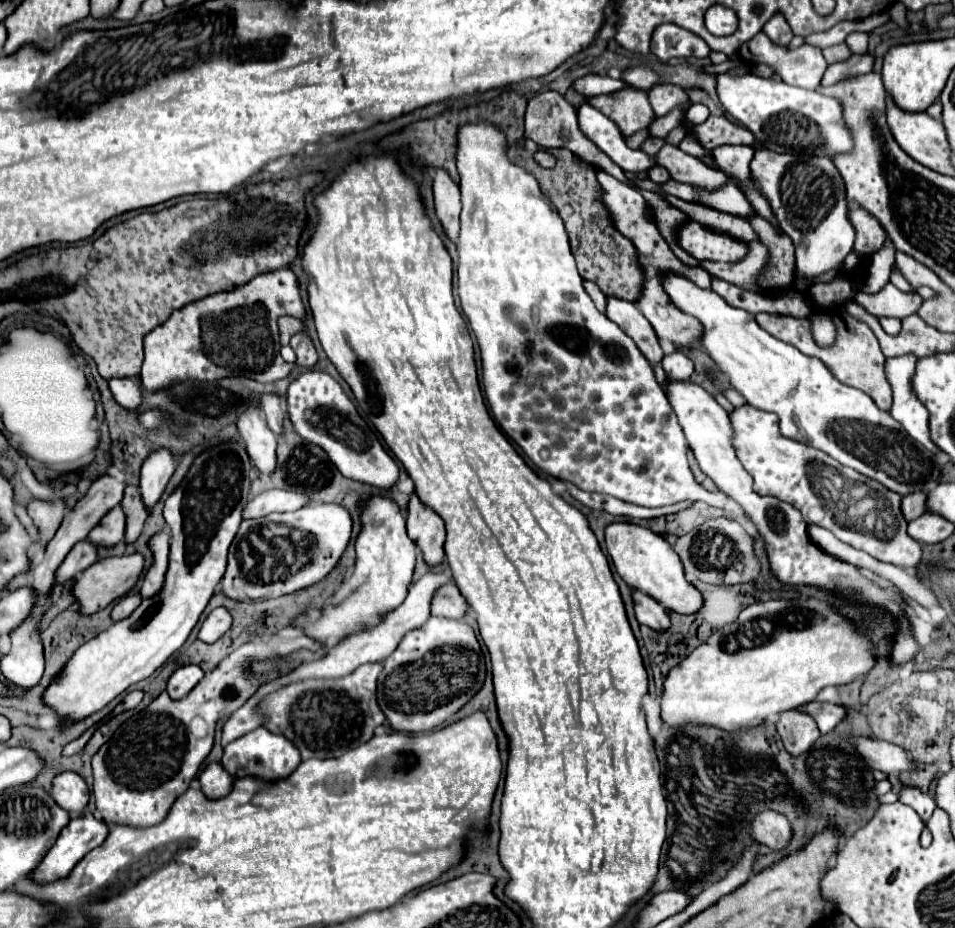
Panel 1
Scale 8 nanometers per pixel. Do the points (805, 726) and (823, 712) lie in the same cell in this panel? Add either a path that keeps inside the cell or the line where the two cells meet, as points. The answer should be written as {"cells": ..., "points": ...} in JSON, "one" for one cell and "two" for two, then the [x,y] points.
{"cells":"two","points":[[798,708],[800,712],[808,713],[808,716],[815,718],[819,731],[822,734]]}

